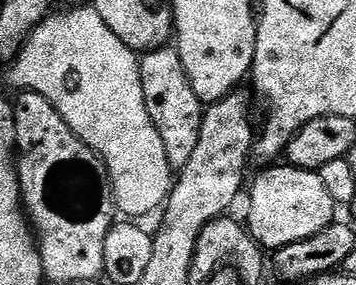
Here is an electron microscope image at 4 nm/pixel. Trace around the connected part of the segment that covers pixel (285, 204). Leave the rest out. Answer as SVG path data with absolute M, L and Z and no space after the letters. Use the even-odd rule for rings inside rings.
M275 164L264 170L267 171L257 175L252 186L250 183L251 199L247 202L245 217L251 237L260 246L274 252L289 244L297 244L297 240L309 240L309 236L317 236L317 232L336 221L337 203L333 196L329 196L325 184L321 184L318 172L302 170L290 164Z

